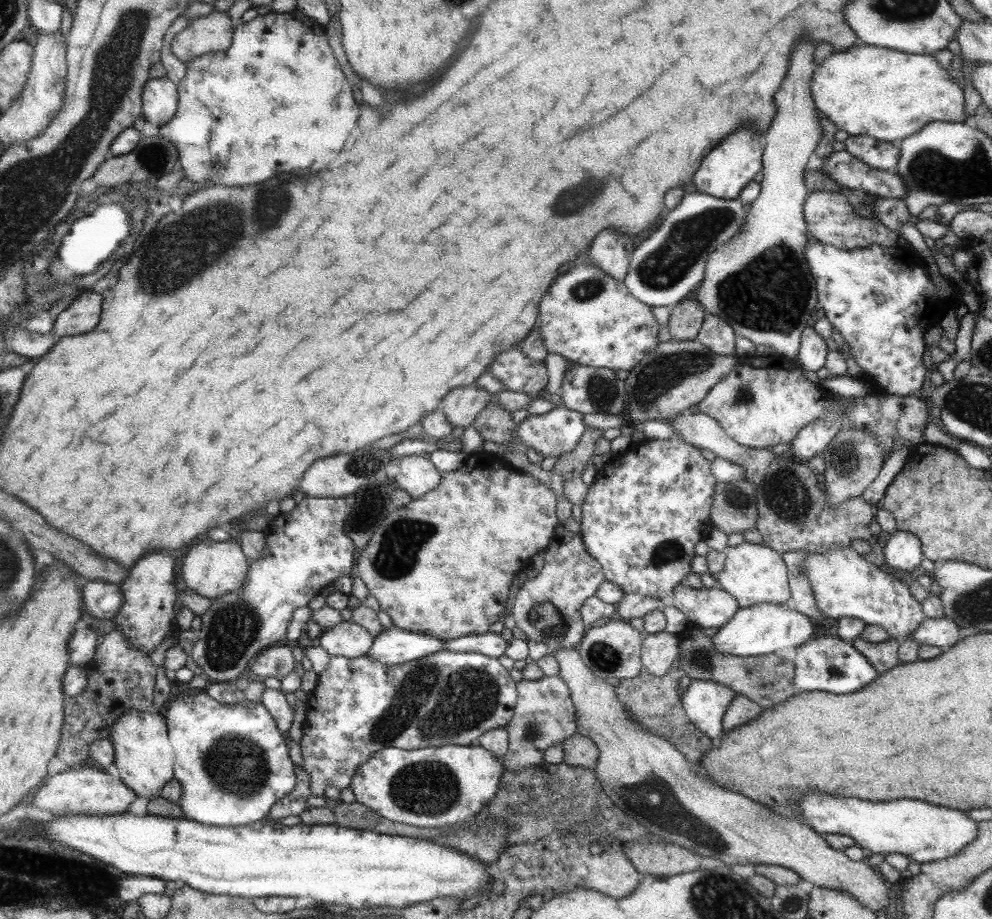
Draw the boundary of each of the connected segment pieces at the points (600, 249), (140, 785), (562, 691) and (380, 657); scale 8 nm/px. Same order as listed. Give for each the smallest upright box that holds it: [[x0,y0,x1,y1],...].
[[587,230,630,281],[113,710,174,799],[499,675,577,770],[365,626,443,666]]

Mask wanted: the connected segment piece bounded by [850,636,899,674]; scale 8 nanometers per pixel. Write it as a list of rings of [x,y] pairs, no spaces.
[[[857,636],[850,642],[855,647],[855,650],[859,651],[859,654],[864,655],[870,661],[871,666],[879,674],[899,664],[897,662],[897,640],[889,638],[883,642],[867,642],[867,640],[861,640]]]

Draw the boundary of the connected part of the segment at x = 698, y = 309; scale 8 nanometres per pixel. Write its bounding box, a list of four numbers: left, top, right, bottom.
[666,299,706,341]

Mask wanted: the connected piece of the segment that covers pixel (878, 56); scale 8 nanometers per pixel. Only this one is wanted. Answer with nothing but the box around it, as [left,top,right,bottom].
[810,44,968,142]

